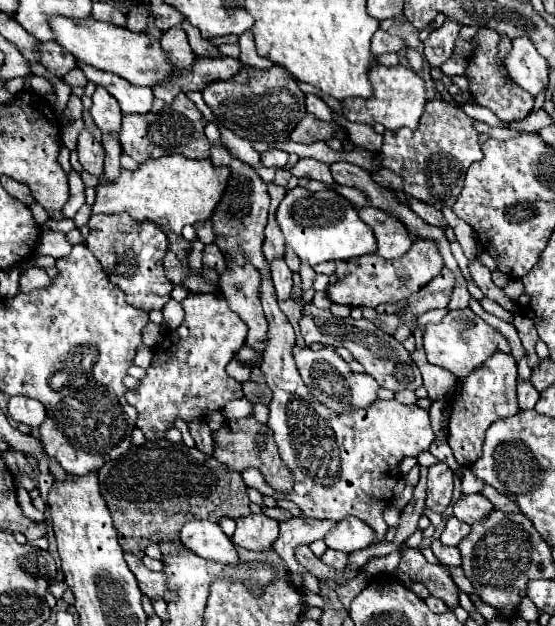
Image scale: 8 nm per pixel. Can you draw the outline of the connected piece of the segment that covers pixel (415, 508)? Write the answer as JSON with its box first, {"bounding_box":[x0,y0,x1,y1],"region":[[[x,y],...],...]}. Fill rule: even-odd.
{"bounding_box":[395,467,427,543],"region":[[[421,467],[421,477],[419,477],[419,483],[413,491],[413,499],[409,501],[409,505],[405,507],[405,511],[401,513],[401,525],[397,529],[397,537],[395,537],[395,543],[403,543],[407,541],[407,537],[413,535],[413,531],[417,531],[417,521],[419,517],[423,515],[423,509],[425,509],[425,483],[427,483],[427,469]]]}

